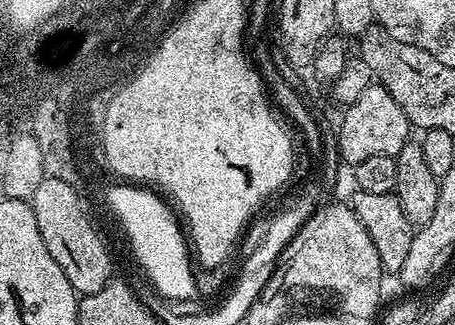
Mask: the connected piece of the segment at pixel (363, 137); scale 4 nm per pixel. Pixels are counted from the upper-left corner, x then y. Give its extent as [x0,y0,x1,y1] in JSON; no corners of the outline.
[337,83,413,167]

